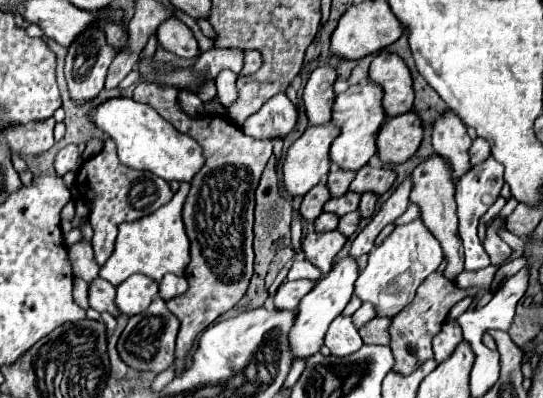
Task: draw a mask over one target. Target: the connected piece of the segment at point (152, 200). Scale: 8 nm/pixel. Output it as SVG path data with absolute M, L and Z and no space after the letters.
M111 139L105 141L101 153L95 157L89 157L83 161L83 165L77 171L77 191L85 201L91 203L91 213L89 213L89 223L95 231L93 237L93 251L95 251L95 261L103 265L107 257L113 253L115 237L117 237L117 225L125 221L137 221L153 211L157 211L161 205L169 203L173 197L173 191L169 183L151 171L135 171L119 163L115 143Z

